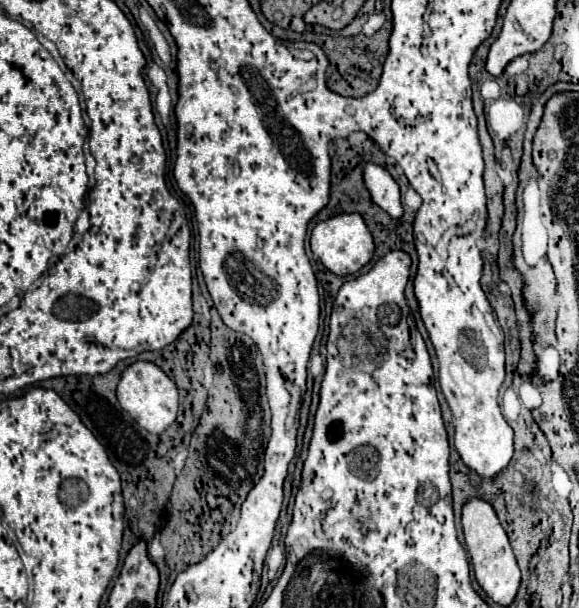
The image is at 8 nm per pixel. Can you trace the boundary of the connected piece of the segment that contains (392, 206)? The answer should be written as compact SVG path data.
M377 164L365 166L365 186L371 192L371 198L377 206L381 206L389 216L399 218L403 214L399 202L399 186L393 176Z

